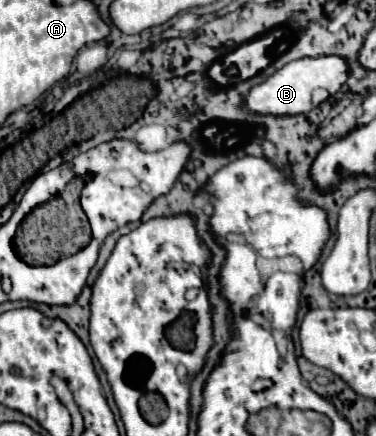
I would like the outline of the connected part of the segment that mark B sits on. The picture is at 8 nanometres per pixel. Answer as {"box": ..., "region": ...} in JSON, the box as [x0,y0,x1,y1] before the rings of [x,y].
{"box":[246,55,348,115],"region":[[[322,55],[322,57],[302,57],[290,61],[280,71],[270,75],[264,83],[254,85],[246,97],[246,107],[254,113],[264,115],[300,115],[308,113],[312,105],[312,91],[326,89],[334,95],[348,79],[348,63],[344,57],[338,55]]]}

